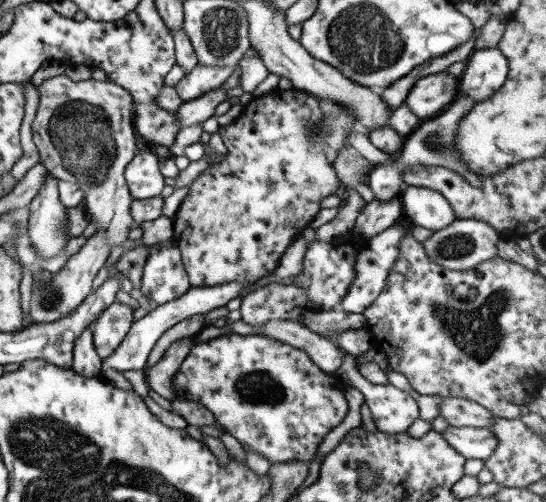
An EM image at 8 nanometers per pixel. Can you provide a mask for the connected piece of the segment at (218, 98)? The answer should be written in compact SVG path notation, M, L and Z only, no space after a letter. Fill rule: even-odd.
M223 84L220 88L209 91L198 99L183 102L175 113L179 127L192 127L192 125L202 124L209 117L215 116L216 106L227 100L227 88L227 85Z

